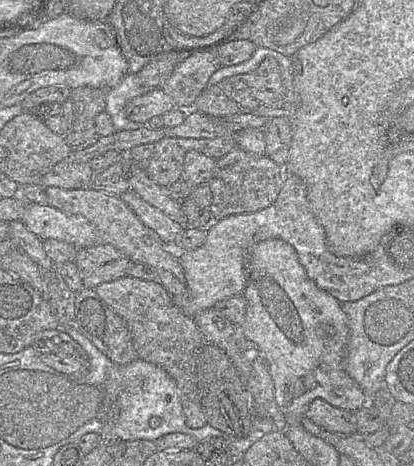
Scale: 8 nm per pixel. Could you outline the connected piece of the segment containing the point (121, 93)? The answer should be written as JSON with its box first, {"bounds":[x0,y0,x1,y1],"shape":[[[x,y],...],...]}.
{"bounds":[105,73,153,131],"shape":[[[127,73],[118,85],[106,91],[105,111],[111,116],[116,131],[138,130],[146,126],[129,120],[126,106],[133,98],[150,89],[153,88],[147,88],[141,83],[138,74]]]}

